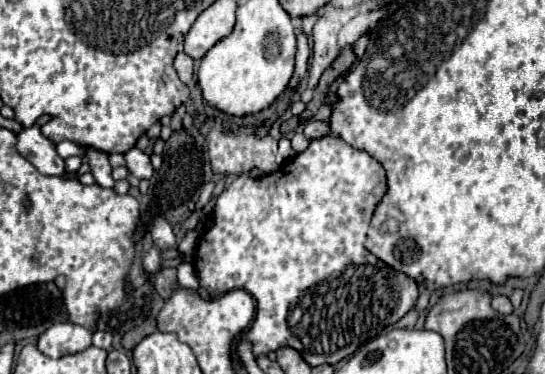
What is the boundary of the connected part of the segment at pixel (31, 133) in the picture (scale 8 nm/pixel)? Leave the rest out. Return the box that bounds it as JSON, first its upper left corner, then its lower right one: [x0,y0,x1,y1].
[16,115,64,177]

